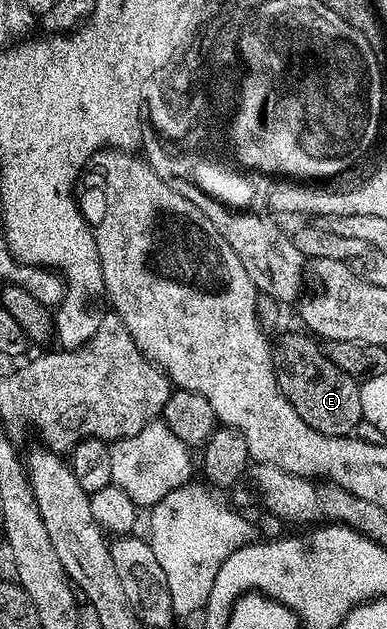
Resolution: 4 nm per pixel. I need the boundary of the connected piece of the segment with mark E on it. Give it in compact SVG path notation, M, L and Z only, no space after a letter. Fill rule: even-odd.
M307 333L284 334L275 339L272 363L278 388L290 400L294 412L326 436L349 437L359 427L364 413L360 399L360 382L328 359L321 343ZM320 345L320 346L319 346Z

